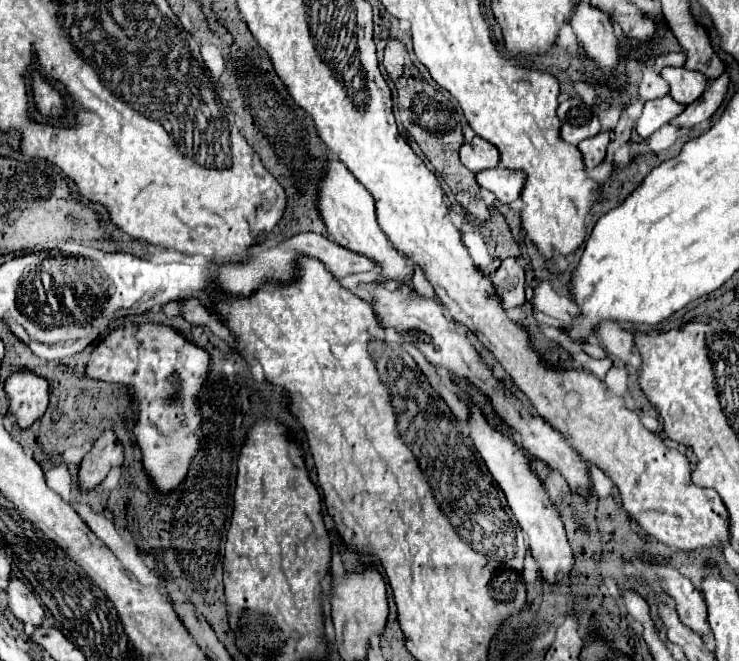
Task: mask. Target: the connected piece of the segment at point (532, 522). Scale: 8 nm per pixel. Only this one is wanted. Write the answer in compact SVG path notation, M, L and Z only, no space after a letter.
M468 402L468 406L470 406L470 412L472 412L472 416L470 416L470 438L476 446L476 450L480 452L482 460L486 462L490 474L494 476L494 480L498 482L498 486L506 494L508 506L512 508L520 528L528 536L528 546L530 546L532 556L536 558L536 562L540 566L542 578L550 586L560 584L562 580L568 578L570 568L576 562L574 552L570 548L570 542L566 538L562 520L558 516L554 516L554 510L552 510L550 500L546 496L546 490L544 490L542 482L536 478L536 474L530 470L528 458L524 456L524 452L514 444L514 440L510 436L506 436L498 430L492 430L478 408L474 408L470 402Z

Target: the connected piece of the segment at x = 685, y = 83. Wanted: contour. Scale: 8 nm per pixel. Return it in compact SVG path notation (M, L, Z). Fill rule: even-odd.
M684 66L664 68L662 76L670 84L670 96L680 104L692 104L694 100L698 100L708 84L708 80L700 76L700 72L688 72L688 68Z

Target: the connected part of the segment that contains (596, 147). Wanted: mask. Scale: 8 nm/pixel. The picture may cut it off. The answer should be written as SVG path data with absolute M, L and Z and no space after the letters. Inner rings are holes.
M600 132L600 134L596 134L596 136L588 138L588 140L582 140L578 144L578 150L582 152L582 160L584 160L584 166L586 166L588 172L592 168L596 168L604 160L608 142L610 142L610 134L608 132Z

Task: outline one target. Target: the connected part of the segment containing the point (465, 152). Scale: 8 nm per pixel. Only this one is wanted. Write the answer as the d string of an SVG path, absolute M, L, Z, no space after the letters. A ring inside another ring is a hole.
M474 136L470 142L464 142L460 148L460 160L462 164L472 170L474 174L486 168L494 168L500 164L500 152L496 152L496 146L480 136Z

